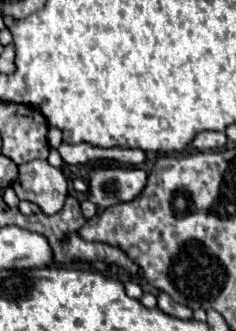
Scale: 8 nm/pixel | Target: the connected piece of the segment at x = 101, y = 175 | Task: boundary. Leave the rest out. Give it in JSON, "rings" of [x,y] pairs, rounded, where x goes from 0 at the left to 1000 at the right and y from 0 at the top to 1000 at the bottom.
{"rings":[[[458,505],[381,517],[373,601],[415,619],[415,644],[517,607],[568,601],[619,559],[619,523],[559,505]]]}

